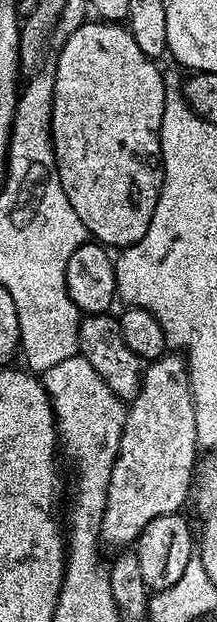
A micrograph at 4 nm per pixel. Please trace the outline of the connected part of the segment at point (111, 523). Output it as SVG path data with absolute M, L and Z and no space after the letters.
M169 352L154 359L148 366L150 367L146 367L142 373L138 395L127 409L117 460L110 472L106 508L103 509L102 524L99 525L100 541L106 547L115 547L115 550L134 545L144 528L153 520L178 513L186 498L188 501L194 481L198 442L188 361L182 353Z

